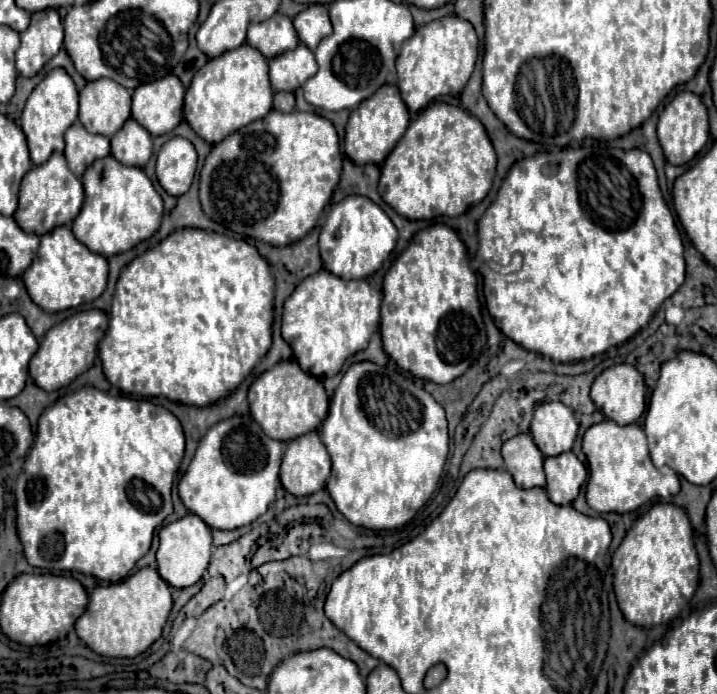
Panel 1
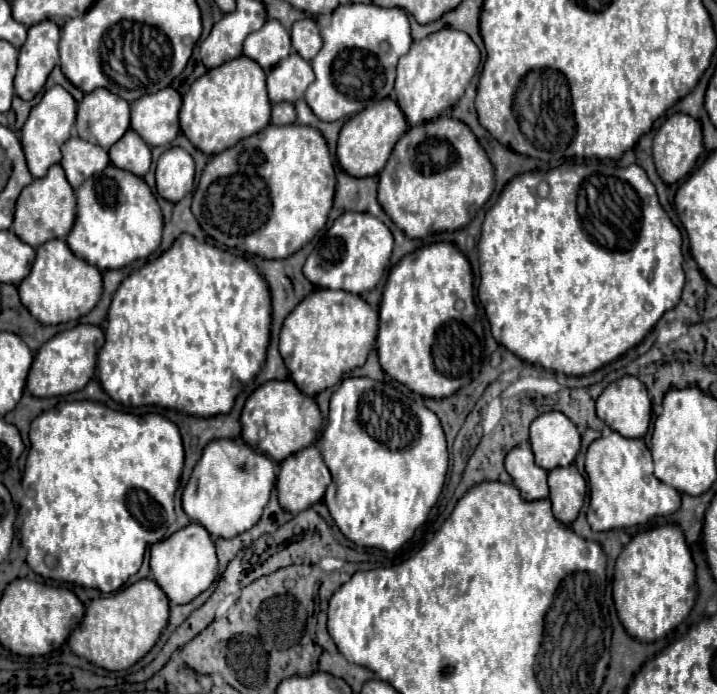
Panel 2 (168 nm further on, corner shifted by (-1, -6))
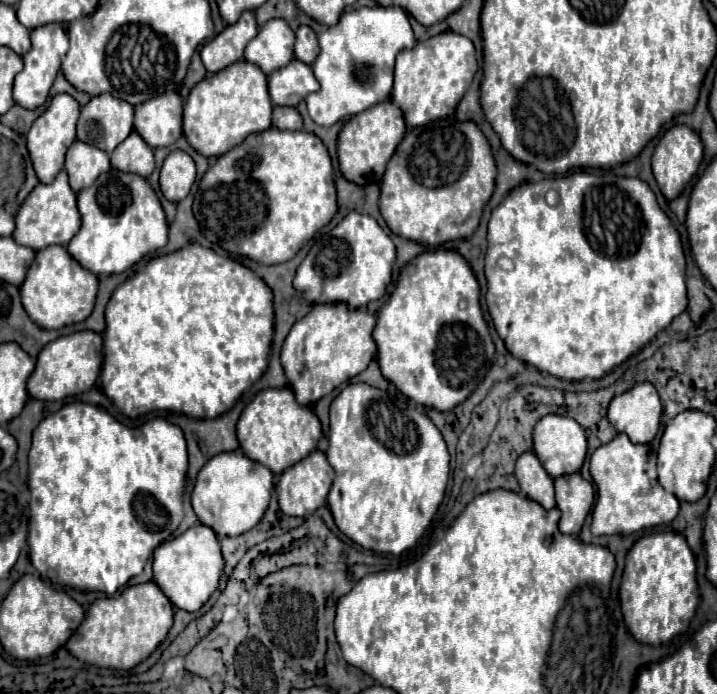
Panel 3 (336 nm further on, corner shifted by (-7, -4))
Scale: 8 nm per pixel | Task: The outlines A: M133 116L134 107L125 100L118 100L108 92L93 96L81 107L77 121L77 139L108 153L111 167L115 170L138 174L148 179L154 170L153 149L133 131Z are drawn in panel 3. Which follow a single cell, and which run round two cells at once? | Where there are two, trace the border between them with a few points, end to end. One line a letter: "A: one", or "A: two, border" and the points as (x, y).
A: two, border (133, 131), (121, 143), (109, 155)

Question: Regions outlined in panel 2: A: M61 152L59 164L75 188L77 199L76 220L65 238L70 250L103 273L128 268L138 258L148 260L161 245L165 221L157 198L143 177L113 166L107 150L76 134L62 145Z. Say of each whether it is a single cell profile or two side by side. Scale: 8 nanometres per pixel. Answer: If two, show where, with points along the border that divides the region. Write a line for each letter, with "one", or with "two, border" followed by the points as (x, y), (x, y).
A: two, border (110, 163), (100, 172), (90, 175), (75, 189)

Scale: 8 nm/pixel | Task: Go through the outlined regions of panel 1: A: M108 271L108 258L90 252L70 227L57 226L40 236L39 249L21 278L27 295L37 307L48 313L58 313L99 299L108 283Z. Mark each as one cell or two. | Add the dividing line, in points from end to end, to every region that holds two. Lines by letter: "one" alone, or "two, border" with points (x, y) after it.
A: one

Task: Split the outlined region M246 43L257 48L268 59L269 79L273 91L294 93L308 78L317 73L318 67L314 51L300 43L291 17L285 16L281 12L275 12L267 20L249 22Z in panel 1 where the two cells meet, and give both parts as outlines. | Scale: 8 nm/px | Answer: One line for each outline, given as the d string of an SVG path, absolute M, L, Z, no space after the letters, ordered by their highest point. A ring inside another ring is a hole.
M281 12L260 22L249 22L246 43L270 59L294 49L300 43L291 17Z
M299 43L294 49L268 59L269 79L273 91L296 91L317 73L314 51Z

